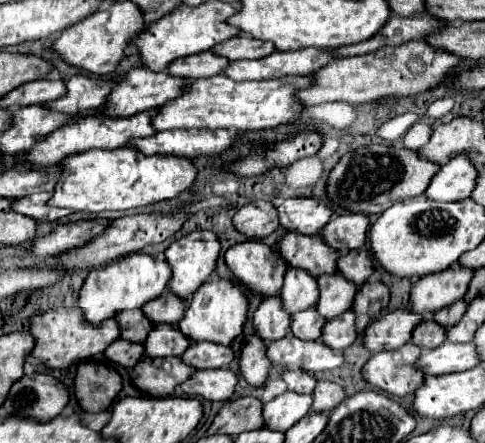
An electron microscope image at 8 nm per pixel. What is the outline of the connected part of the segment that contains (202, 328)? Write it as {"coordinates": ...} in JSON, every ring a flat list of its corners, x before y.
{"coordinates":[[216,275,194,293,184,319,178,323,178,329,192,341,230,345,238,335,242,335,246,319,248,319,248,297,244,293,244,287,240,283,234,283,232,279,222,279]]}

